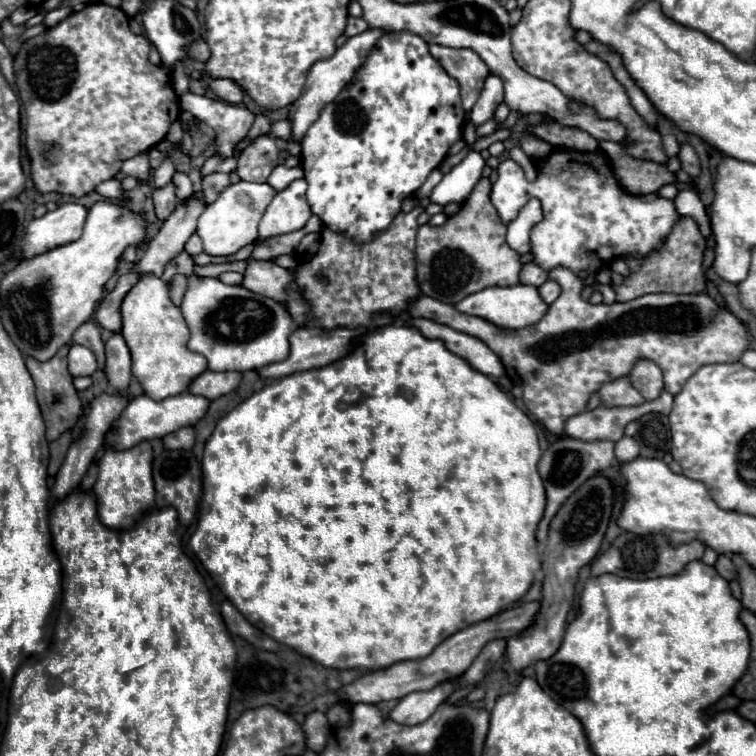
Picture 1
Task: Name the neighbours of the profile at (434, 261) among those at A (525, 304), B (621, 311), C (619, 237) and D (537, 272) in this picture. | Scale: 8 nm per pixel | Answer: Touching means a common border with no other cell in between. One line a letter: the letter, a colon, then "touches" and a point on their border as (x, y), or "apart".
A: touches (487, 287)
B: touches (437, 299)
C: touches (495, 207)
D: touches (521, 274)

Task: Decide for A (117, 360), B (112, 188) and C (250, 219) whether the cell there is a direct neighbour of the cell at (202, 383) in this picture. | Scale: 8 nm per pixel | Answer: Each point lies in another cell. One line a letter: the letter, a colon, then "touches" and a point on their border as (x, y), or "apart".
A: apart
B: apart
C: apart

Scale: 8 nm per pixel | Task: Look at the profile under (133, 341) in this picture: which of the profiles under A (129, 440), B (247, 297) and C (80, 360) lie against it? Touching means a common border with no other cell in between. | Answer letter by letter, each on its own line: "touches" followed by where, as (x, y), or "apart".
A: touches (165, 397)
B: touches (189, 337)
C: apart

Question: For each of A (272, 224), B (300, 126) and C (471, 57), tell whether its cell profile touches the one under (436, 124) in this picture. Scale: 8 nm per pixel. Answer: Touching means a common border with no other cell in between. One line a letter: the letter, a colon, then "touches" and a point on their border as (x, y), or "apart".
A: touches (306, 196)
B: touches (344, 86)
C: touches (450, 77)

